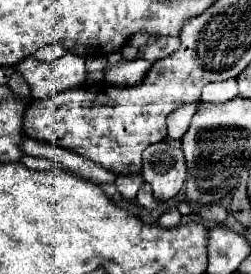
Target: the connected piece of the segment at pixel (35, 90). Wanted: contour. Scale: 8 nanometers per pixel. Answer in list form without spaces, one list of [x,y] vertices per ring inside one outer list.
[[[66,53],[52,63],[28,57],[16,65],[16,71],[26,77],[32,99],[54,97],[56,93],[78,89],[78,85],[84,85],[86,81],[84,59],[74,53]]]

